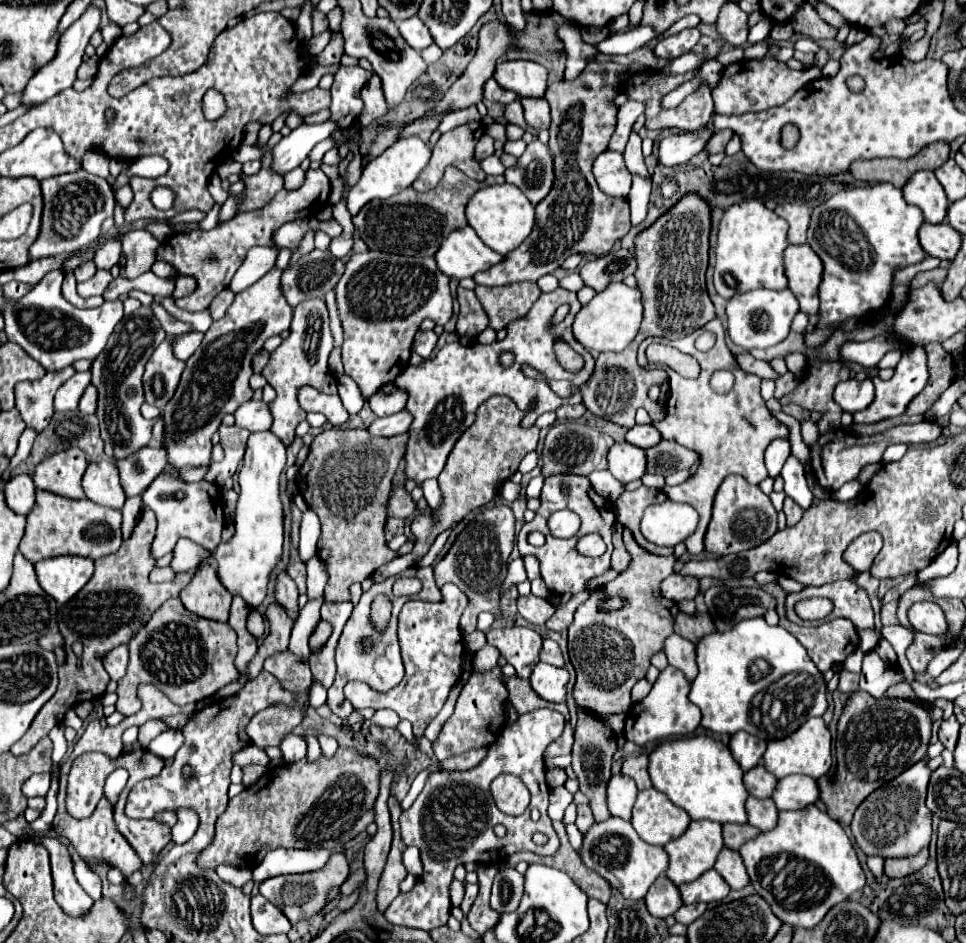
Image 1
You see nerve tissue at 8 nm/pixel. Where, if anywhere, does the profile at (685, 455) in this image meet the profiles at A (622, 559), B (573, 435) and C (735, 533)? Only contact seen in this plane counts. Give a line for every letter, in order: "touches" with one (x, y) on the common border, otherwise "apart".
A: apart
B: apart
C: apart

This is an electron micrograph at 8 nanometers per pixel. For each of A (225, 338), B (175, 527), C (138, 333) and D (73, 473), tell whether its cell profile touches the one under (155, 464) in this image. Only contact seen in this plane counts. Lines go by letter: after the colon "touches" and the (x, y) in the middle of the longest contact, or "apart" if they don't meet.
A: touches (166, 452)
B: touches (154, 478)
C: touches (133, 451)
D: apart

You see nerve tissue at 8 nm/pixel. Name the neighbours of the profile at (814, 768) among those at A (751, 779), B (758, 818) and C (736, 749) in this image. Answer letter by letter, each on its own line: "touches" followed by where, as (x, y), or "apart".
A: touches (770, 771)
B: apart
C: touches (763, 753)

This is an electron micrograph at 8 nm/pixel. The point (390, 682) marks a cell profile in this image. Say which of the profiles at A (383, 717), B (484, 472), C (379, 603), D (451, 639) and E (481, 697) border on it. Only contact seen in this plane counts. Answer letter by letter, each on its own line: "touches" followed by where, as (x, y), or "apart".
A: apart
B: touches (386, 578)
C: touches (390, 616)
D: touches (402, 663)
E: apart

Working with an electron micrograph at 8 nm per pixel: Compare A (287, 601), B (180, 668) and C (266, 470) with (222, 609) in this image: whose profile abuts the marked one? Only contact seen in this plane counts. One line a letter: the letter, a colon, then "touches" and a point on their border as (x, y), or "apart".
A: apart
B: touches (200, 615)
C: touches (220, 579)

